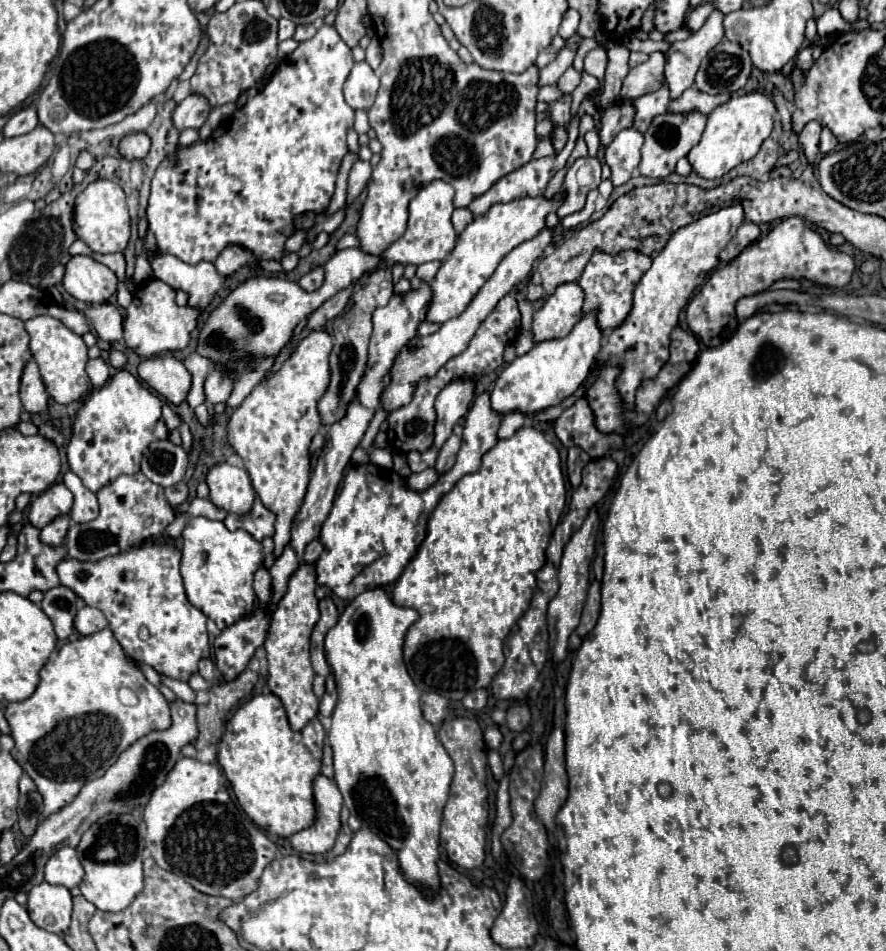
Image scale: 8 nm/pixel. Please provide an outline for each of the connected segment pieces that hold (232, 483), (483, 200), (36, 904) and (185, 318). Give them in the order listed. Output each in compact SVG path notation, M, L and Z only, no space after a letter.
M219 462L209 468L207 478L209 500L227 512L247 514L253 506L253 486L247 470Z
M585 96L585 100L581 102L581 106L579 106L579 112L573 116L573 120L569 122L569 142L567 142L567 146L561 150L561 154L557 154L557 156L547 156L547 158L541 158L541 160L529 160L525 166L521 166L519 170L513 170L511 174L507 174L507 176L503 176L495 186L491 186L491 190L487 190L483 196L477 196L467 208L471 208L471 212L473 212L473 216L483 216L493 204L501 204L501 202L511 202L511 200L515 200L515 198L523 198L523 196L543 196L545 194L545 188L547 188L547 184L549 184L549 180L551 180L551 176L559 170L559 168L565 168L565 164L567 164L567 160L569 160L569 156L571 156L571 152L573 152L573 148L575 148L575 142L577 142L577 136L579 136L579 120L581 120L581 116L583 114L595 114L597 112L597 106L595 106L595 100L593 100L593 96Z
M41 882L29 892L27 912L35 926L53 934L65 934L71 922L71 894L65 886Z
M151 280L149 284L141 286L135 294L133 294L133 302L131 306L127 308L127 314L125 314L125 344L135 350L139 356L143 358L151 358L151 356L159 356L163 352L169 352L169 350L183 350L187 344L189 344L189 334L191 330L197 326L197 316L199 316L199 310L197 308L191 308L191 306L183 306L179 308L175 304L175 290L171 286L167 286L165 282L161 280Z

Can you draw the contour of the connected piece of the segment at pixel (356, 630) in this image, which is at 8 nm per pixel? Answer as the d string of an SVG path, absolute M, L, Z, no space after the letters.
M369 588L365 592L361 592L355 600L351 600L351 604L343 610L343 614L339 616L339 622L327 632L325 636L325 658L333 670L333 676L335 676L335 686L337 686L337 706L333 710L333 716L331 716L331 728L329 728L329 734L327 734L327 740L329 740L329 746L333 750L333 768L335 768L335 782L343 794L343 804L349 808L349 812L353 816L359 816L363 828L369 828L373 834L377 834L379 838L383 838L385 842L389 842L389 846L397 852L399 856L399 864L401 864L401 870L405 874L405 878L409 882L423 882L425 890L429 892L435 892L439 888L439 874L437 874L437 858L439 858L439 826L441 826L441 816L443 816L443 806L447 802L447 796L449 796L449 786L451 786L451 780L453 780L453 760L449 758L449 754L445 752L443 744L439 742L437 738L437 732L433 730L433 726L423 718L423 712L421 712L421 692L415 688L407 668L405 668L405 662L403 662L403 640L405 640L405 634L409 630L409 626L419 620L419 614L415 610L409 610L409 608L403 608L403 606L397 606L393 604L393 600L387 596L387 592L383 588Z

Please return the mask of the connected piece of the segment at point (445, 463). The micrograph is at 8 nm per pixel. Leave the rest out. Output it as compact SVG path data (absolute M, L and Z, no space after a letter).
M457 424L457 426L453 428L453 434L447 438L447 442L443 444L443 448L439 450L439 454L437 454L437 462L435 462L435 470L437 470L437 474L443 474L443 472L447 472L447 470L453 468L453 464L455 464L455 456L457 456L459 446L461 446L461 432L463 432L463 428Z

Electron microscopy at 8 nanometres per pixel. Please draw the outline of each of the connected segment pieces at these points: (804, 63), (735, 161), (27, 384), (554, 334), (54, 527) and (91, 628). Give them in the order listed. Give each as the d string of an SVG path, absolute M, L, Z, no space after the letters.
M811 44L811 46L807 46L807 48L803 48L803 50L797 54L799 68L801 68L803 72L807 72L807 70L811 68L811 62L813 62L813 56L811 56L811 52L813 52L813 44Z
M761 92L733 96L725 104L717 106L707 116L707 126L701 136L701 142L687 154L693 172L701 178L721 178L731 168L739 166L745 160L751 160L759 152L763 140L769 138L773 130L773 112L773 100Z
M31 360L25 366L23 378L21 378L21 402L23 402L23 408L31 414L47 410L49 396L47 396L47 390L45 390L45 384L41 380L35 360Z
M577 282L561 284L555 294L551 294L543 308L533 316L533 342L539 344L543 340L563 338L571 332L571 328L581 320L583 308L583 290Z
M57 516L51 524L47 524L43 530L41 530L41 540L49 546L59 546L63 544L65 540L65 534L67 534L67 528L69 528L69 516Z
M85 606L85 608L81 608L81 610L75 614L73 626L77 628L77 632L79 632L81 636L89 636L89 634L93 634L93 632L99 632L99 630L107 628L109 622L107 622L107 618L103 616L101 610L91 608L91 606Z

